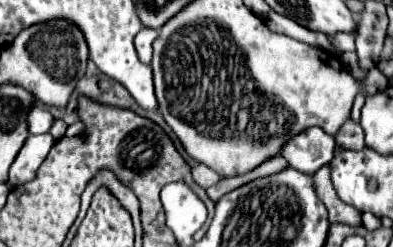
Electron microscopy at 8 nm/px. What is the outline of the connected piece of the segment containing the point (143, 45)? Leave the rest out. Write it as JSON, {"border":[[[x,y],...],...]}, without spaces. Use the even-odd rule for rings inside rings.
{"border":[[[142,28],[138,32],[138,36],[134,38],[138,58],[144,64],[150,64],[150,60],[152,60],[152,40],[156,38],[156,34],[158,34],[158,30],[154,30],[154,28]]]}

